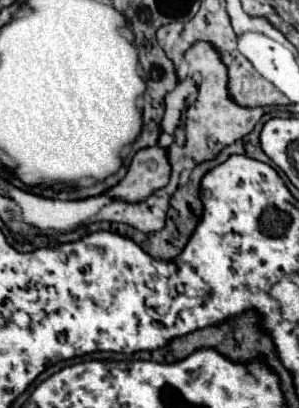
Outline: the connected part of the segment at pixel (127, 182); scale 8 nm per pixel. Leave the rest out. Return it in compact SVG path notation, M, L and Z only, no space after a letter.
M152 146L134 154L128 174L116 186L108 188L104 196L122 202L142 202L156 190L164 188L168 184L168 178L170 164L166 158L166 150Z

